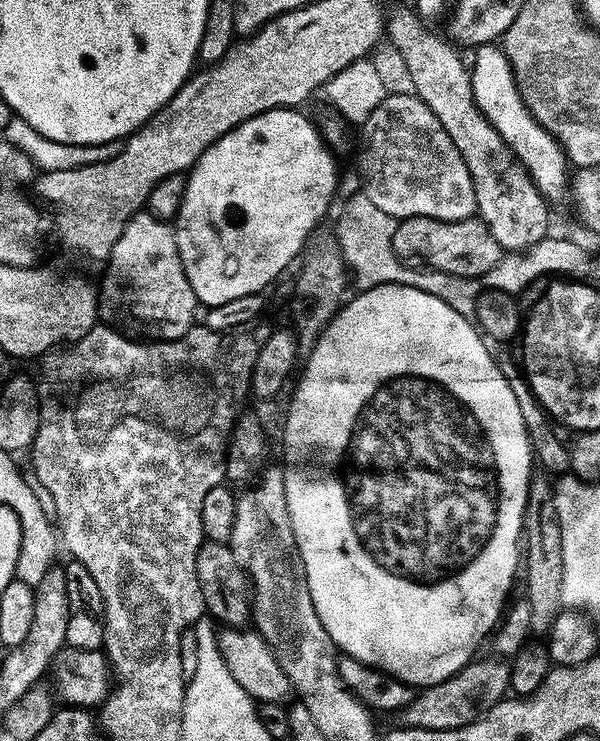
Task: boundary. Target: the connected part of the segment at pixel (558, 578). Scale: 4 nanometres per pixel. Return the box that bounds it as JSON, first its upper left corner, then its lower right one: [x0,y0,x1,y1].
[522,470,565,638]

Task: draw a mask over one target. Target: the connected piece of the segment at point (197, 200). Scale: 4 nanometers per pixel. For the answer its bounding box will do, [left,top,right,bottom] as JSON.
[174,108,340,309]

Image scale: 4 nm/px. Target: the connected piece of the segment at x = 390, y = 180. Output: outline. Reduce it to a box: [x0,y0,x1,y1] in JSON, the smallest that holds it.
[358,93,479,222]

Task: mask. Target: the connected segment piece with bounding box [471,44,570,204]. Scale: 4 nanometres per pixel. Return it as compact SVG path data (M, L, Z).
M484 45L475 51L475 62L472 62L472 85L474 86L475 102L480 108L480 112L498 130L499 136L507 142L508 147L516 155L516 159L531 174L532 180L549 203L555 204L565 198L567 199L570 188L570 165L568 158L560 143L545 130L540 123L530 114L529 108L522 102L521 92L517 88L514 78L513 67L510 66L509 59L506 58L503 49L499 45Z

